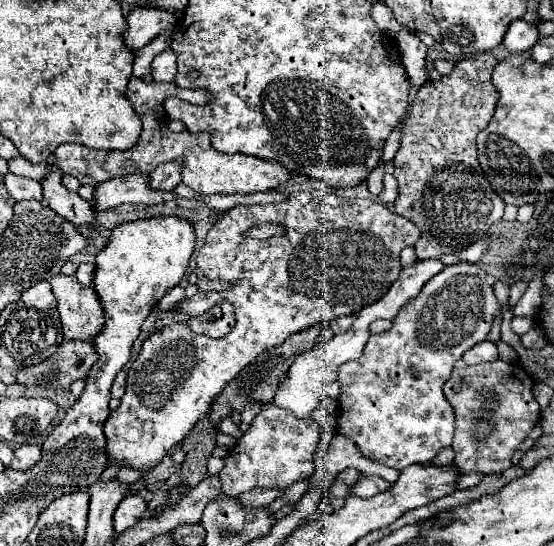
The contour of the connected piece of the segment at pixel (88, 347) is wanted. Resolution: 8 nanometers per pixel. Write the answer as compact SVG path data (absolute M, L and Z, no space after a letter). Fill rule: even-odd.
M64 340L56 354L50 356L48 360L26 368L18 374L18 382L24 386L40 386L38 376L46 374L46 372L56 372L56 380L52 380L50 384L46 384L48 388L54 390L70 390L70 380L78 380L78 378L86 378L88 370L92 368L92 364L98 360L98 354L94 350L92 344L88 342L72 342L72 340Z

